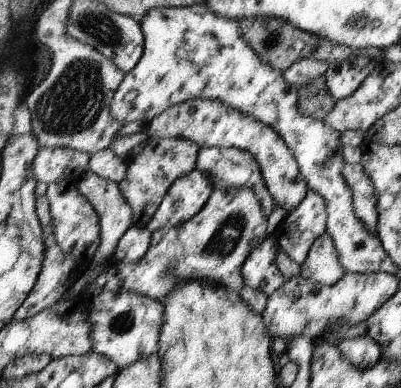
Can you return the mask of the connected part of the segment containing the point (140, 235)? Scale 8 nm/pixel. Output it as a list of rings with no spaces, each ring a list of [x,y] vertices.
[[[132,225],[120,238],[114,252],[114,259],[125,263],[138,262],[149,249],[151,231],[146,227]]]

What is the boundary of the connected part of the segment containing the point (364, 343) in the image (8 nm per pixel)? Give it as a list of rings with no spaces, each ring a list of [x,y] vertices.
[[[356,337],[339,341],[341,353],[356,367],[372,368],[382,358],[381,347],[370,337]]]

